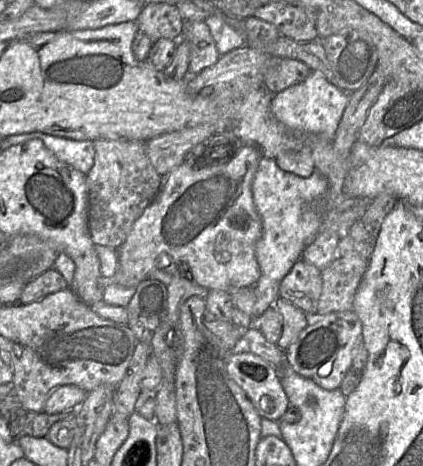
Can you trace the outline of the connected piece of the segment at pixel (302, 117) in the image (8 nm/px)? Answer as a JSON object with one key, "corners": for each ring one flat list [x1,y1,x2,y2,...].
{"corners":[[311,71,302,82,273,95,271,112,290,131,314,134,332,140,342,114,348,104,349,94,336,87,319,71]]}

